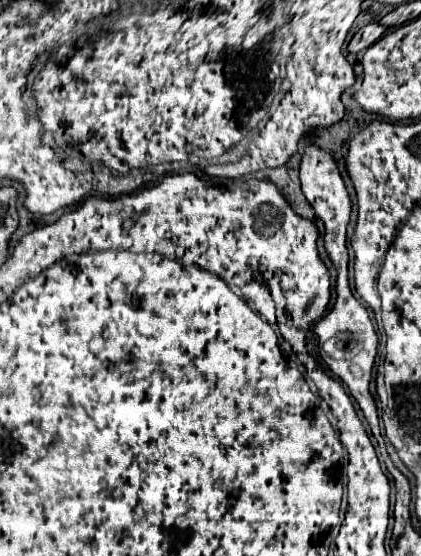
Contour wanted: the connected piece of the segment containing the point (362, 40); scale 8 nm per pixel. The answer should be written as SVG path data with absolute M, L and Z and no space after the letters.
M372 22L372 24L364 26L364 28L358 30L358 32L354 34L354 38L350 40L348 52L356 54L356 52L360 52L360 50L366 50L366 48L372 46L384 32L386 32L386 28L384 28L382 24L378 24L378 22Z

